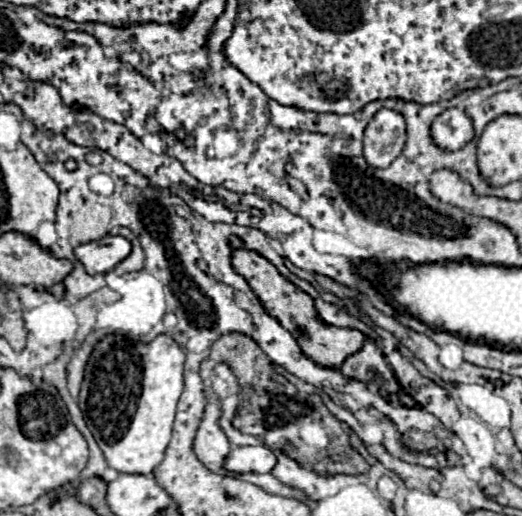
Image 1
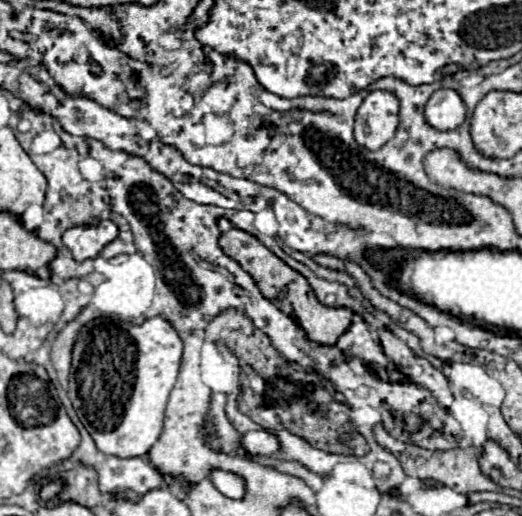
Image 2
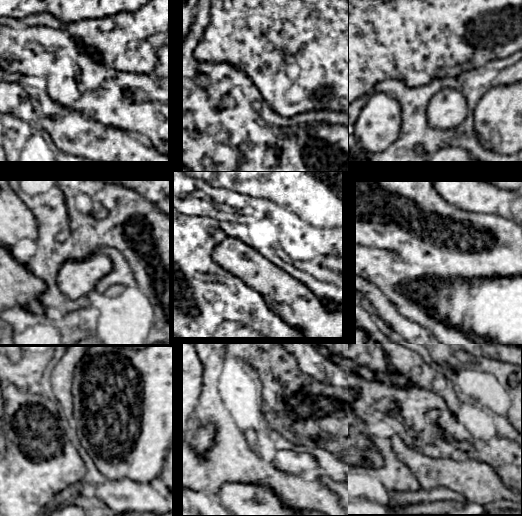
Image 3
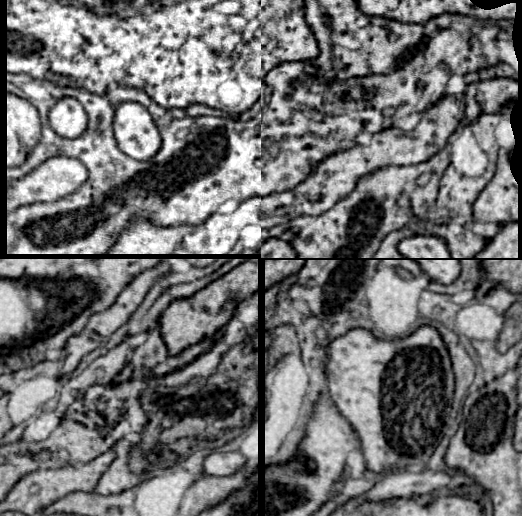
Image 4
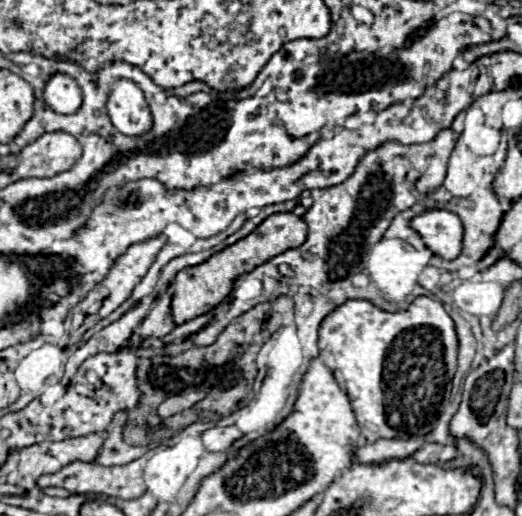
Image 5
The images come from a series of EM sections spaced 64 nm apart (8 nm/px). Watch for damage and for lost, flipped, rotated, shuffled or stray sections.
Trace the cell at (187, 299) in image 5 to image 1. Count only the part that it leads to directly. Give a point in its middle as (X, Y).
(328, 346)

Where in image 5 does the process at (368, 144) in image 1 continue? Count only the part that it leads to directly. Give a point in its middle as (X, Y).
(128, 114)

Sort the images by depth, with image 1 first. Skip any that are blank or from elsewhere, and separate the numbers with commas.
1, 2, 3, 4, 5

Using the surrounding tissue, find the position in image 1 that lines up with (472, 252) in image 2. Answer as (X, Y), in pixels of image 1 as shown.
(481, 269)

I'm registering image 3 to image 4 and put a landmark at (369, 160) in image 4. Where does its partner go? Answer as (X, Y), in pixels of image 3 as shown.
(131, 151)

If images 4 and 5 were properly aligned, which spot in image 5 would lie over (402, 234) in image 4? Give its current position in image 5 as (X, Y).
(410, 215)

